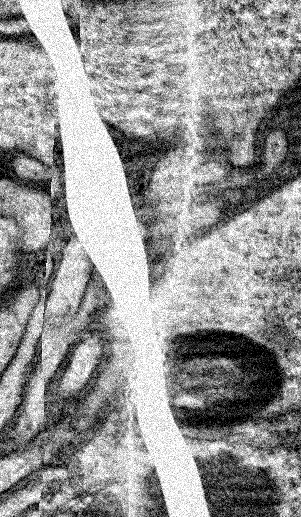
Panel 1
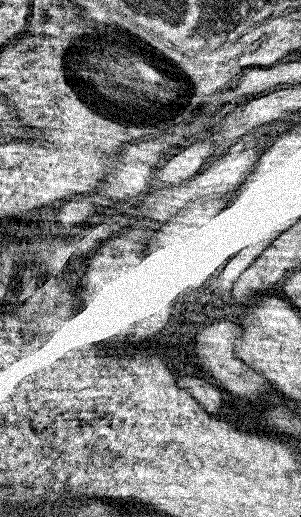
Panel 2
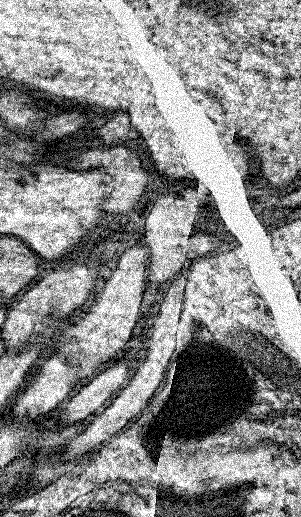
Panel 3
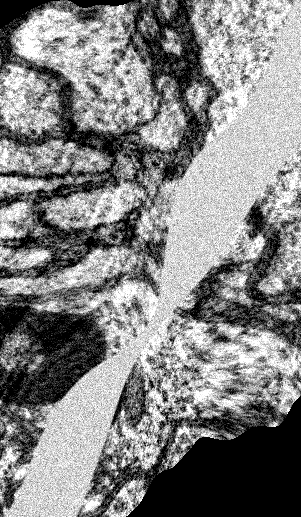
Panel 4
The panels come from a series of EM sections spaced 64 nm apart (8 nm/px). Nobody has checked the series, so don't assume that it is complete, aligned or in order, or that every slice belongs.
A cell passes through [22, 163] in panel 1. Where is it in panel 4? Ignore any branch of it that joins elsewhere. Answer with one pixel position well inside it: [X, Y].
[196, 97]

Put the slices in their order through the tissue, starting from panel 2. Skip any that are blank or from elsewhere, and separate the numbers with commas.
2, 1, 4, 3

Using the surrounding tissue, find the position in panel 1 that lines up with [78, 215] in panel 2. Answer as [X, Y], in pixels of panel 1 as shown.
[199, 211]

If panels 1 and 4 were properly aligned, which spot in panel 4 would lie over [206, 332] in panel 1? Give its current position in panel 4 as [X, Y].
[88, 326]

